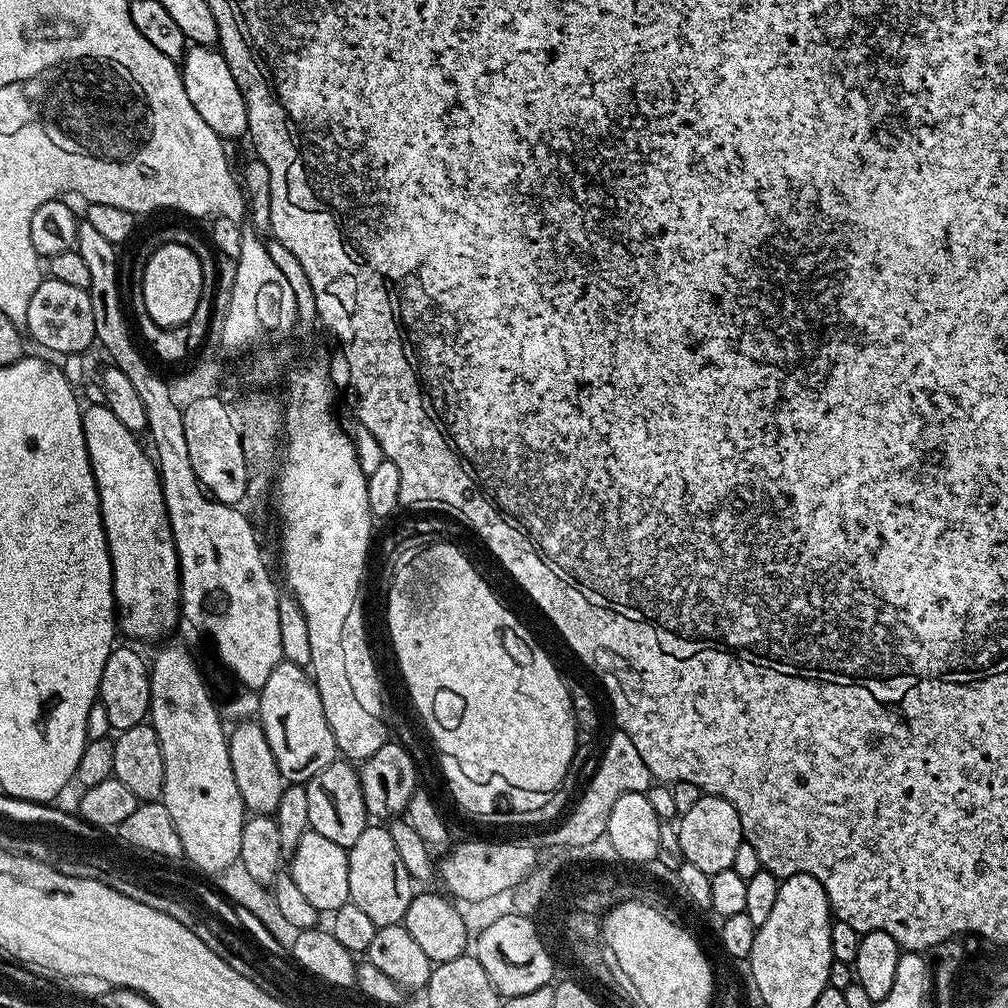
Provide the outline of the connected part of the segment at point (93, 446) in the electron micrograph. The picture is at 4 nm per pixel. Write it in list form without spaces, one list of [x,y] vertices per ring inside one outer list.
[[[96,402],[96,405],[93,408],[85,407],[83,409],[82,415],[84,417],[84,421],[82,422],[82,430],[84,431],[84,437],[86,438],[86,450],[88,451],[88,457],[90,458],[90,462],[92,463],[92,473],[94,474],[94,478],[96,479],[96,489],[98,490],[98,494],[100,495],[100,513],[102,514],[102,522],[104,523],[104,533],[106,534],[106,538],[108,539],[108,553],[110,554],[110,558],[112,559],[112,589],[114,590],[114,598],[116,599],[116,611],[118,613],[118,628],[121,633],[124,632],[128,636],[133,636],[136,640],[160,640],[163,641],[165,638],[163,636],[168,636],[172,631],[176,628],[176,623],[181,623],[182,620],[182,611],[180,609],[180,559],[178,558],[178,554],[176,553],[176,547],[174,546],[174,538],[172,537],[172,527],[170,526],[170,522],[168,521],[168,510],[166,508],[166,502],[164,501],[164,487],[160,485],[160,469],[156,467],[156,461],[153,459],[151,455],[148,456],[144,453],[144,448],[139,444],[137,433],[131,432],[130,430],[126,430],[126,426],[122,426],[122,422],[118,422],[118,418],[114,418],[114,414],[108,408],[105,408],[103,403]]]

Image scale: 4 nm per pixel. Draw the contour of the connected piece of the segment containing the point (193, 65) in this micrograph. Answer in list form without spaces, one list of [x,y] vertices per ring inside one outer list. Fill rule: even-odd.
[[[212,46],[189,47],[182,61],[182,75],[190,106],[194,106],[198,114],[202,114],[202,122],[206,122],[206,126],[210,126],[214,134],[228,141],[247,133],[248,111],[244,95],[240,93],[238,82],[234,82],[234,74],[230,74],[230,66],[223,52]]]

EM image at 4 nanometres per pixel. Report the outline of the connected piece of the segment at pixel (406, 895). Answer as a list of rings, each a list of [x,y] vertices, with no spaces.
[[[375,826],[364,828],[358,842],[354,842],[354,846],[348,849],[350,866],[348,899],[351,903],[358,905],[377,928],[385,928],[403,921],[414,895],[414,881],[406,870],[398,850],[394,847],[391,831],[384,826],[376,827],[380,828]]]

